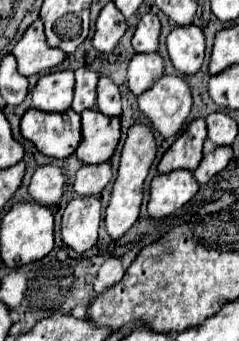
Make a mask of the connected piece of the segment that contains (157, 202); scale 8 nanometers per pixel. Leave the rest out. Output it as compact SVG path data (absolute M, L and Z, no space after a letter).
M177 169L173 173L157 175L151 181L151 195L147 211L151 217L161 219L185 205L199 189L199 183L193 179L191 171Z

